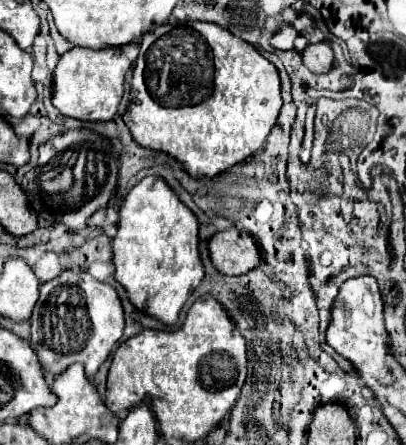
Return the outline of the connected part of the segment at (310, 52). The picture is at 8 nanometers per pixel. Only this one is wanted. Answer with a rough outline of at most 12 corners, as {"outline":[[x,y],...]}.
{"outline":[[312,43],[302,63],[312,73],[326,73],[334,55],[328,43]]}

